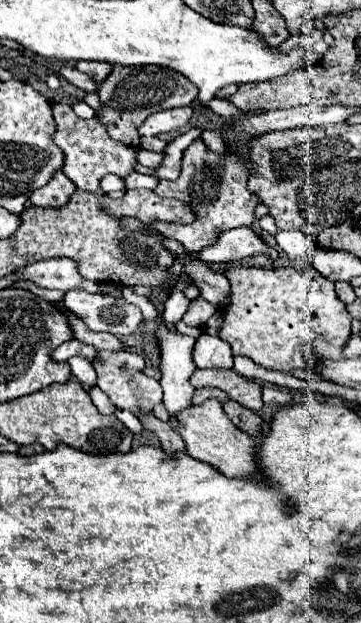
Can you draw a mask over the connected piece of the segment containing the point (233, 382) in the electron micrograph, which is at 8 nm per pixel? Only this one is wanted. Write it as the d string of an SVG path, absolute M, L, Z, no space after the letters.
M196 369L192 375L192 385L194 385L194 389L218 387L218 389L226 391L242 407L246 407L254 413L258 413L264 407L260 385L238 375L232 369L230 371L226 371L226 369Z

